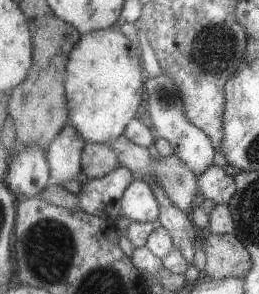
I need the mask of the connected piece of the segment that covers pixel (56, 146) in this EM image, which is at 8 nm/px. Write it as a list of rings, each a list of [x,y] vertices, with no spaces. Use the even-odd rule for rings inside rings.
[[[69,121],[46,150],[50,183],[61,185],[76,179],[82,171],[81,154],[86,141]]]

